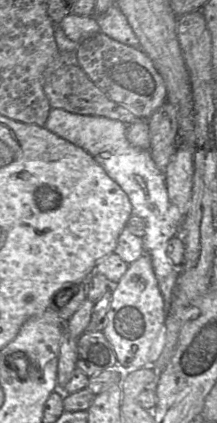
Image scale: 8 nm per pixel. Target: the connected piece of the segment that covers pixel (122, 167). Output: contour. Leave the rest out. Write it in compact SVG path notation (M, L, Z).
M51 108L43 127L93 156L128 195L132 205L132 215L145 220L146 233L142 238L144 254L148 254L151 258L159 289L164 298L165 312L168 315L180 269L169 259L167 245L170 239L180 234L184 217L171 203L165 174L156 166L150 150L130 144L126 138L127 124L102 116L80 115Z

